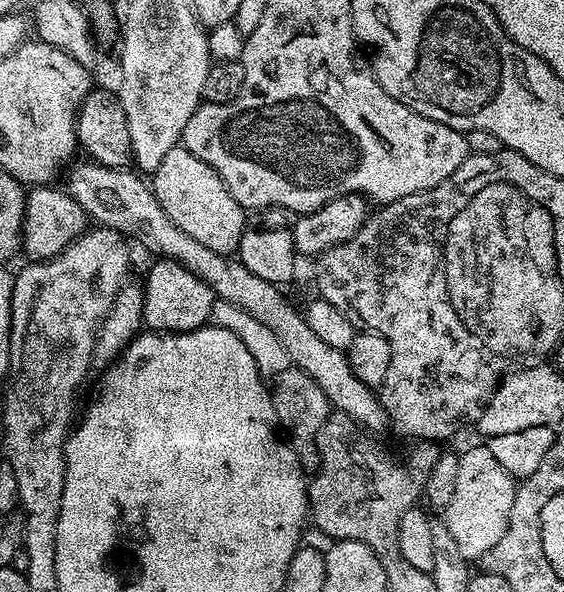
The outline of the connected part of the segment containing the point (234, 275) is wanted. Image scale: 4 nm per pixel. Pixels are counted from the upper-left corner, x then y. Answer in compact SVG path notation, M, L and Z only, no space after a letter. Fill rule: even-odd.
M89 160L81 161L75 161L69 167L70 175L66 178L64 189L78 201L80 208L84 208L87 219L94 221L95 218L99 227L114 230L132 240L134 238L154 254L152 256L172 259L173 262L187 268L212 288L217 299L236 304L249 312L254 319L264 323L280 340L281 346L288 352L291 363L316 380L335 409L352 416L355 422L367 431L375 432L374 430L389 427L389 418L377 393L356 379L345 351L333 348L321 340L320 336L308 327L305 317L290 306L279 287L253 275L241 262L214 253L212 249L177 228L156 200L153 189L147 183L145 185L145 179L137 173L134 175L130 173L133 171L126 168L108 168Z

